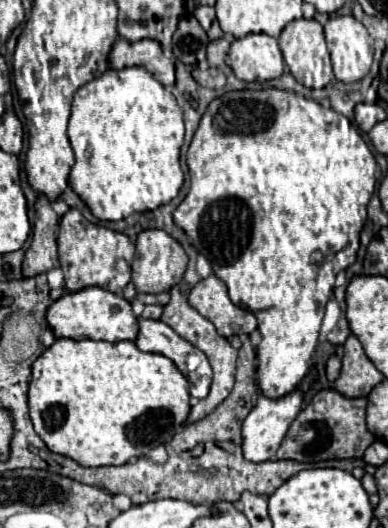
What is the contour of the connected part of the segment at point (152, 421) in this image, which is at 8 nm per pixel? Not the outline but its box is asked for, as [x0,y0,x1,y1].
[28,339,190,467]

